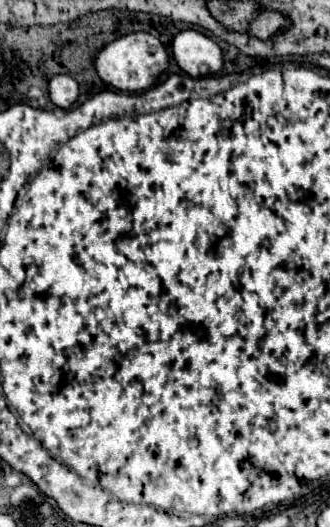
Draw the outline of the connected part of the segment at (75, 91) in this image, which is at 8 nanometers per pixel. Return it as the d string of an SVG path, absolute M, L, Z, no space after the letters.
M59 74L49 80L49 98L55 106L67 110L77 100L77 96L79 96L79 86L71 76Z

